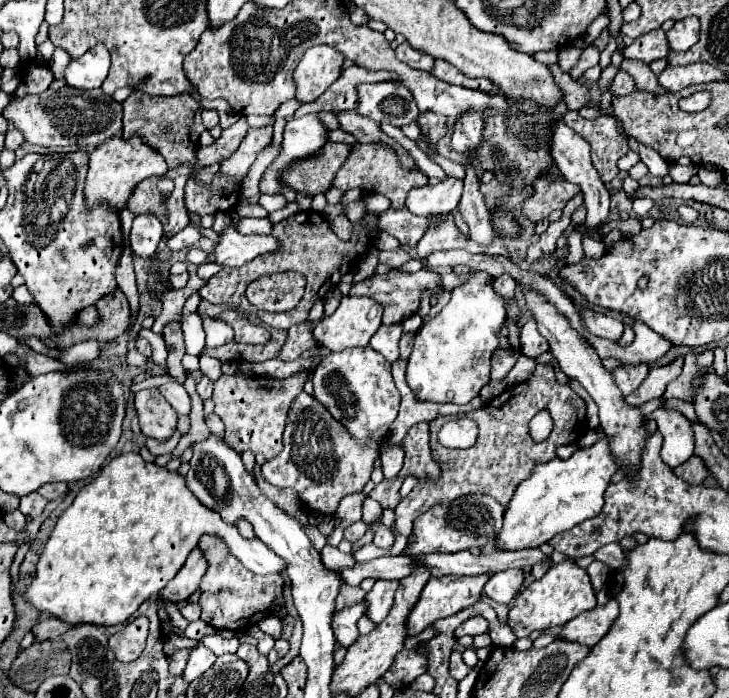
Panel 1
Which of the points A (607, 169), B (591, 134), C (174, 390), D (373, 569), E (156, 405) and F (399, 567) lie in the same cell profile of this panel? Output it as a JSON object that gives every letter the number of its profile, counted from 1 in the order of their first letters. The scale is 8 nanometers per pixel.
{"A":1,"B":1,"C":2,"D":3,"E":4,"F":3}

